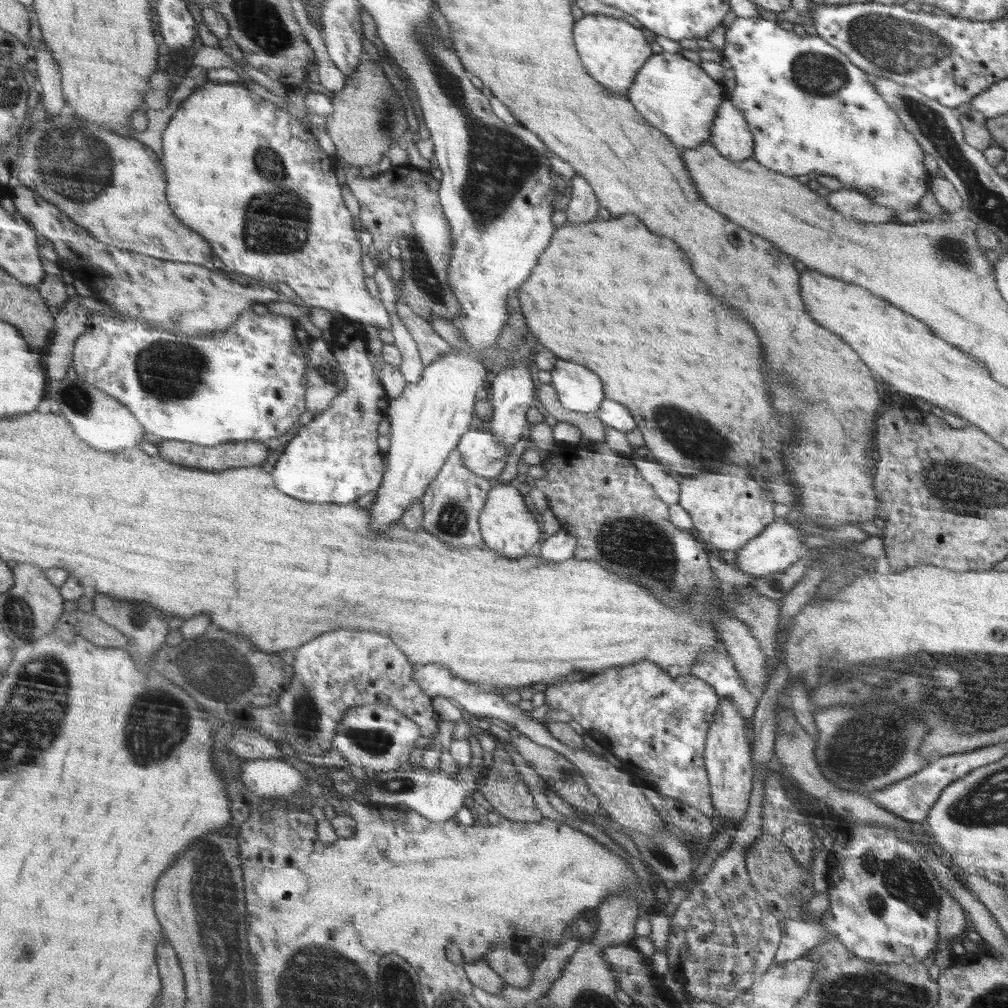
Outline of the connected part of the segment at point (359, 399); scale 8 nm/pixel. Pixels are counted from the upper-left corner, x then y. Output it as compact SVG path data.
M340 322L329 332L332 353L347 378L346 388L332 400L330 408L304 424L274 456L272 478L276 486L286 494L292 494L292 498L315 503L348 504L372 490L375 492L382 485L384 468L376 438L384 410L390 406L380 379L372 372L368 350L362 340L364 332L356 325L360 323Z

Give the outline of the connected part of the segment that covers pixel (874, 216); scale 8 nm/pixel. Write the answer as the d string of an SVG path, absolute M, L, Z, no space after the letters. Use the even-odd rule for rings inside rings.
M845 187L838 191L831 191L827 198L832 209L862 222L892 223L896 222L900 213L896 209L878 205L872 197L866 197L856 189Z

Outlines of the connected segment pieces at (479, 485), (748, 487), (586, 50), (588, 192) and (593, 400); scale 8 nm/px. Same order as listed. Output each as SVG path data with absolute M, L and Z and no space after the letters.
M452 450L447 464L440 469L422 497L424 515L421 529L435 535L441 542L449 544L452 548L484 547L482 528L479 527L479 516L484 505L487 504L490 490L490 480L466 469L464 461L460 457L460 451Z
M722 466L722 470L706 472L704 476L684 476L678 483L679 505L691 516L699 539L712 550L742 550L774 522L770 496L742 468Z
M604 14L584 15L576 21L575 26L574 40L583 66L588 66L588 74L592 74L592 78L596 78L613 94L627 95L636 75L640 74L640 70L652 58L652 50L646 42L644 32L640 32L638 27L634 28L632 23Z
M578 175L571 180L571 196L566 212L567 222L590 222L598 217L599 202L590 183Z
M556 360L550 371L559 401L568 410L589 413L597 411L603 404L600 378L582 364Z

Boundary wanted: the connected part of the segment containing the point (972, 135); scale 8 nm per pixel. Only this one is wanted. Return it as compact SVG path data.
M970 103L959 105L955 111L958 114L958 120L963 125L964 141L968 142L968 145L981 151L993 145L992 135L986 127L987 118L977 112Z

